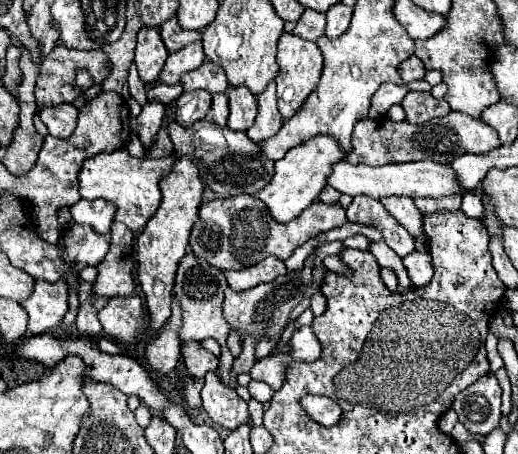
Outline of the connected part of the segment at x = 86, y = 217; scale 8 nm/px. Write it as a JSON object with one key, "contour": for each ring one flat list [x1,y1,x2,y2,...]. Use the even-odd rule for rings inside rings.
{"contour":[[79,199,75,205,69,207,75,223,91,225,97,233,109,233,109,225,113,223,115,205,105,199]]}

